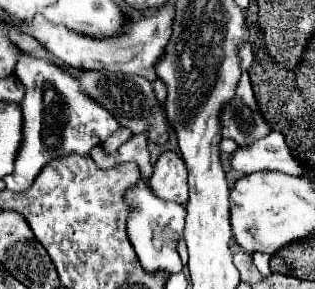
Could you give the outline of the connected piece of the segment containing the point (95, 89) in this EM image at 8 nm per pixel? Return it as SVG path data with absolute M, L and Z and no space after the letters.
M91 70L91 72L83 72L79 80L81 80L83 92L93 96L93 100L97 100L103 108L107 108L121 126L129 128L133 134L145 134L147 140L157 144L165 144L169 140L169 132L173 128L167 120L165 104L157 102L153 86L147 78L109 72L109 70Z

